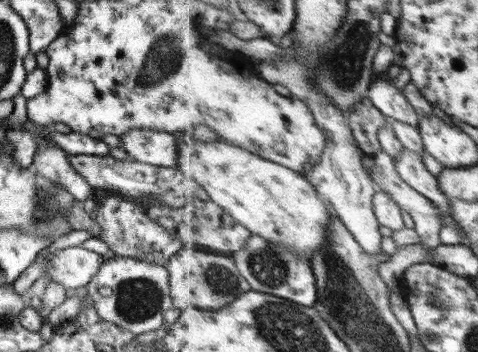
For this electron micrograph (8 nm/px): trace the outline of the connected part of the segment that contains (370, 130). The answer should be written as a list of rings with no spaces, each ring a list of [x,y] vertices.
[[[366,95],[362,104],[356,105],[351,111],[350,124],[360,147],[367,155],[374,157],[383,149],[381,141],[379,141],[381,129],[387,127],[388,124],[393,124],[393,120],[390,120],[375,105],[370,96]]]

